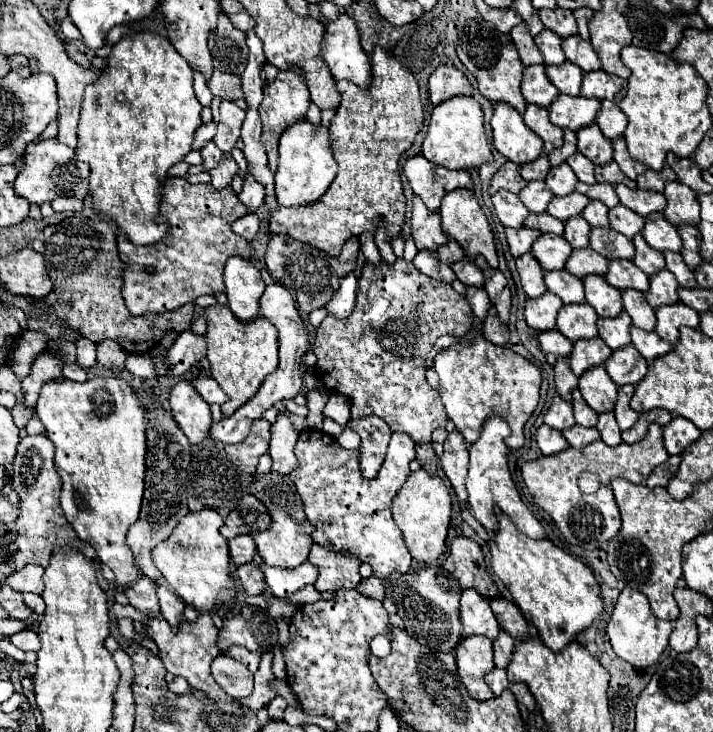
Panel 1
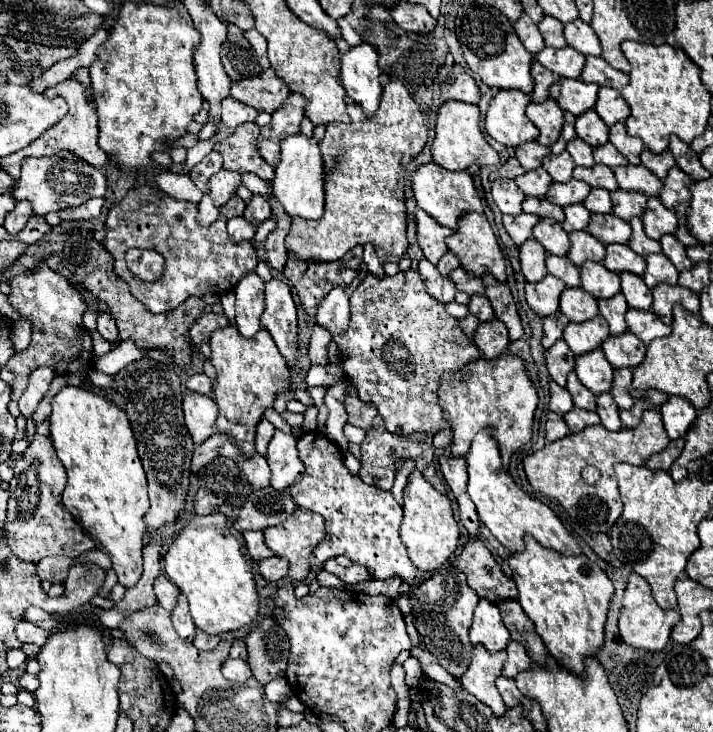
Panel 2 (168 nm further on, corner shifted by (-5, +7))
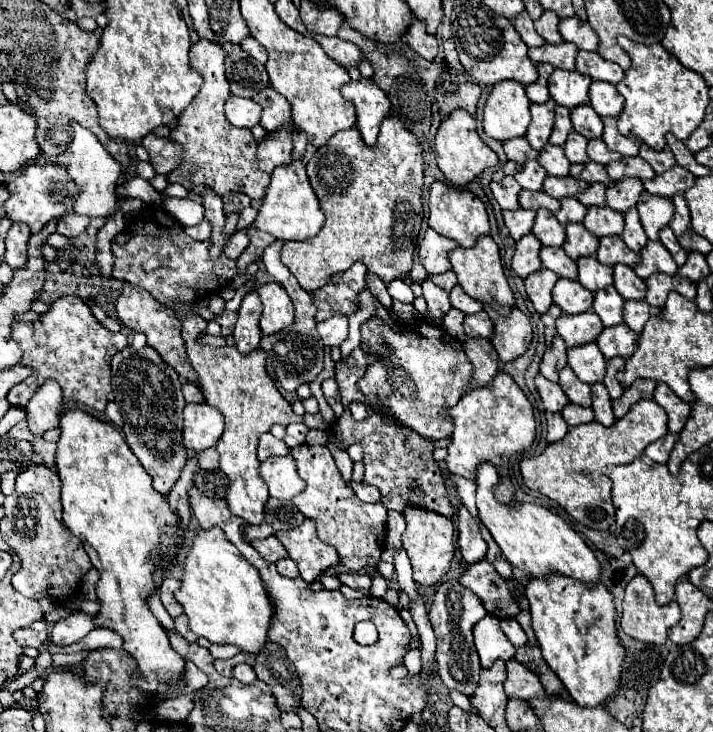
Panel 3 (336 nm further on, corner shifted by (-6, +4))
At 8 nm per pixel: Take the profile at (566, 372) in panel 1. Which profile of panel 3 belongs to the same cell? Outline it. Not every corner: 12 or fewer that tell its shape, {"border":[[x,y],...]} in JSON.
{"border":[[559,335],[545,351],[539,373],[559,379],[567,365],[567,345]]}

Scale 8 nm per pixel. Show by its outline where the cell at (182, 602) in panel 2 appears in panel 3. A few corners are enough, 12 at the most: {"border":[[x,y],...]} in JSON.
{"border":[[187,617],[175,619],[175,629],[187,641],[197,641],[197,637],[187,627]]}

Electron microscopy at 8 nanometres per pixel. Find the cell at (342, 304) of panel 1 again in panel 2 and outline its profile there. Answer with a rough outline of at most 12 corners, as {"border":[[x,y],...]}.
{"border":[[338,286],[322,300],[316,324],[332,334],[350,324],[346,288]]}

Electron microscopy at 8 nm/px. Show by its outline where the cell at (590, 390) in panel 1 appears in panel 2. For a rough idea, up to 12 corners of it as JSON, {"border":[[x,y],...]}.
{"border":[[602,350],[576,358],[580,382],[596,396],[612,390]]}

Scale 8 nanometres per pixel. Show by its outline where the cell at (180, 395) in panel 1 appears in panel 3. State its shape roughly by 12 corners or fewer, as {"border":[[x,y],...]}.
{"border":[[207,403],[183,409],[183,445],[215,447],[223,413]]}

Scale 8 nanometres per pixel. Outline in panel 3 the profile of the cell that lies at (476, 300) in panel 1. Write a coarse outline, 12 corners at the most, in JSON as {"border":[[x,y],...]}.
{"border":[[485,311],[465,317],[465,335],[491,339],[493,323]]}

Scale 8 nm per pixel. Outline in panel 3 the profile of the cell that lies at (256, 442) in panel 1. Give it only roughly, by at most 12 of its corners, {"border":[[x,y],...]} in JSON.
{"border":[[265,433],[259,441],[257,459],[289,455],[285,441]]}

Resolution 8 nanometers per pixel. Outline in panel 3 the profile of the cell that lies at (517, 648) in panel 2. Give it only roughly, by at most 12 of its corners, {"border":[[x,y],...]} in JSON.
{"border":[[507,661],[507,697],[529,703],[545,695],[537,675]]}

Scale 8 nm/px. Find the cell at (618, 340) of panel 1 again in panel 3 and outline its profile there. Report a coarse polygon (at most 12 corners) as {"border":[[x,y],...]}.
{"border":[[605,287],[595,293],[593,311],[605,327],[623,323],[623,297]]}

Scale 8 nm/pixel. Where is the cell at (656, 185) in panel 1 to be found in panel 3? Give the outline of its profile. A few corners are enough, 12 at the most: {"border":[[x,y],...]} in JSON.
{"border":[[645,143],[639,157],[653,167],[657,175],[675,165],[669,149],[653,151]]}

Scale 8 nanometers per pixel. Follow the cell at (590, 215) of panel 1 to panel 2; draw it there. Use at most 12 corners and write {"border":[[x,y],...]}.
{"border":[[594,188],[582,202],[590,212],[612,210],[610,192]]}

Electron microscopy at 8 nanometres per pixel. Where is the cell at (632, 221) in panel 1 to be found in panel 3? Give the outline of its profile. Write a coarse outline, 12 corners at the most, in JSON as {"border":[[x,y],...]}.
{"border":[[623,177],[607,187],[607,205],[619,213],[637,205],[643,183]]}

